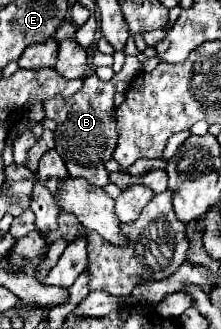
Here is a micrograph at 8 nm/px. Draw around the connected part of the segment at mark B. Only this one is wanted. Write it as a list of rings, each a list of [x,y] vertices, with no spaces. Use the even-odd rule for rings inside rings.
[[[126,56],[124,67],[113,77],[113,81],[101,81],[95,73],[83,79],[83,87],[79,93],[67,97],[67,99],[49,99],[43,103],[45,117],[57,121],[55,129],[55,149],[63,157],[69,175],[83,177],[91,185],[107,185],[109,183],[109,171],[105,169],[105,163],[111,159],[115,143],[117,143],[117,127],[111,119],[113,109],[113,95],[115,95],[115,83],[119,81],[132,81],[141,73],[141,63],[137,57]],[[124,71],[124,72],[122,72]]]

